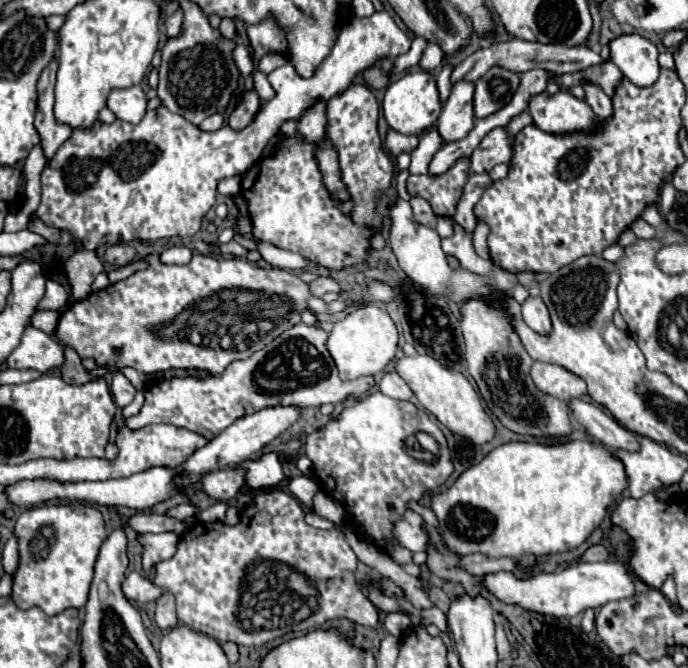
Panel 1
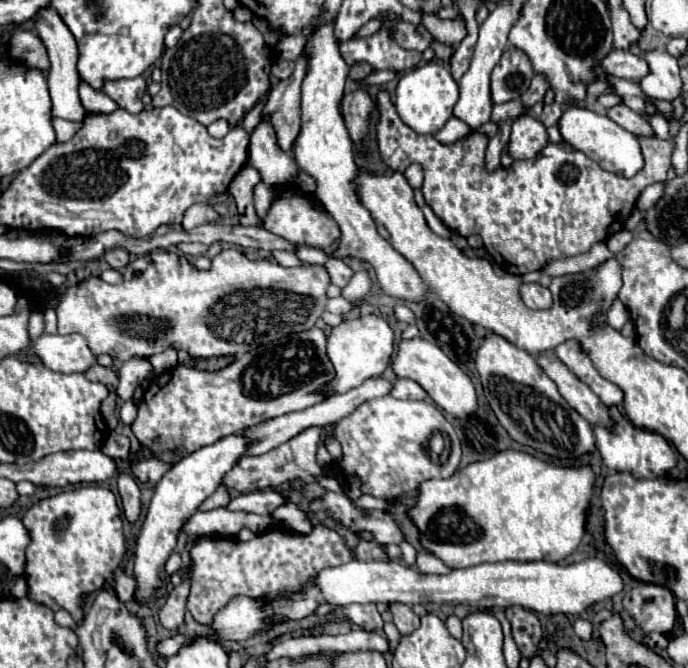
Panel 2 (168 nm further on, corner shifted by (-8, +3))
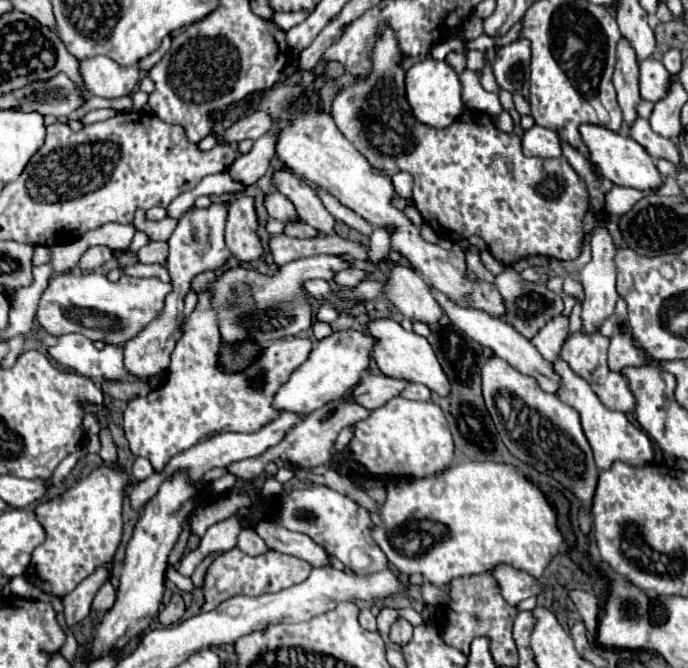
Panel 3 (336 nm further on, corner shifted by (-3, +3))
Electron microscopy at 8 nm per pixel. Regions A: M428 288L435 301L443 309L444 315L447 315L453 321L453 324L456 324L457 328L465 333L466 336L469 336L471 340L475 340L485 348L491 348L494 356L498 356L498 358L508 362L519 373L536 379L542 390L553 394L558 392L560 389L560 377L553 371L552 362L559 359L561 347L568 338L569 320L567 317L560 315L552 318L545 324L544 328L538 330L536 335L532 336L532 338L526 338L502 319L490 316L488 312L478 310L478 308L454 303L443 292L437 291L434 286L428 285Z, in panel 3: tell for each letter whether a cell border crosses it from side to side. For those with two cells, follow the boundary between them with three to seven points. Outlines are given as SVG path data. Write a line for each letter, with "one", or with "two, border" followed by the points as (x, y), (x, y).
A: two, border (530, 338), (530, 343), (551, 363)

